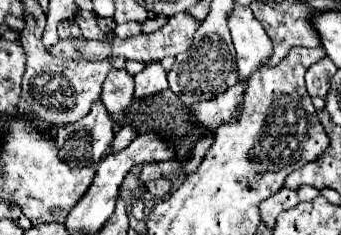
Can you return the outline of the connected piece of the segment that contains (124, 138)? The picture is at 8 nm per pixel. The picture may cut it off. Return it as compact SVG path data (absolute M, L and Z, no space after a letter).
M125 125L121 131L115 133L115 139L111 143L111 153L117 153L121 149L125 149L127 145L131 145L131 141L137 137L137 129L133 125Z

